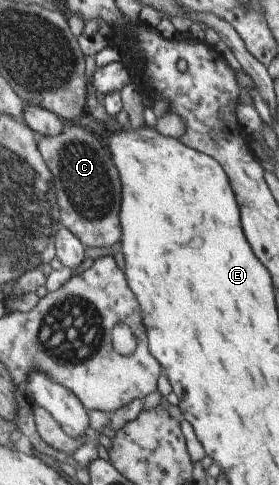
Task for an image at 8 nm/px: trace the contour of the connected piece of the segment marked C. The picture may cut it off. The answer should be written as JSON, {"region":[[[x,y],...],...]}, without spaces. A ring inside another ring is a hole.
{"region":[[[66,122],[62,125],[60,134],[36,137],[36,140],[40,156],[52,176],[60,208],[60,225],[75,235],[83,247],[114,246],[120,238],[120,179],[110,162],[104,141],[79,124]]]}

